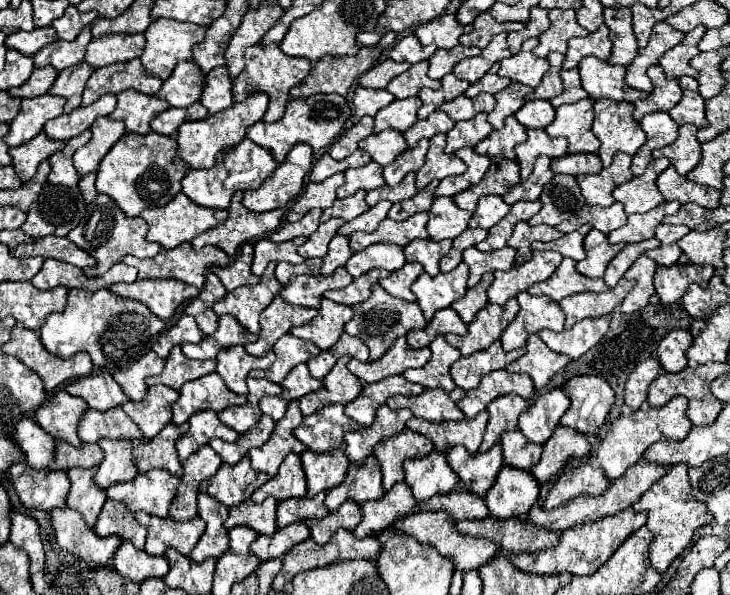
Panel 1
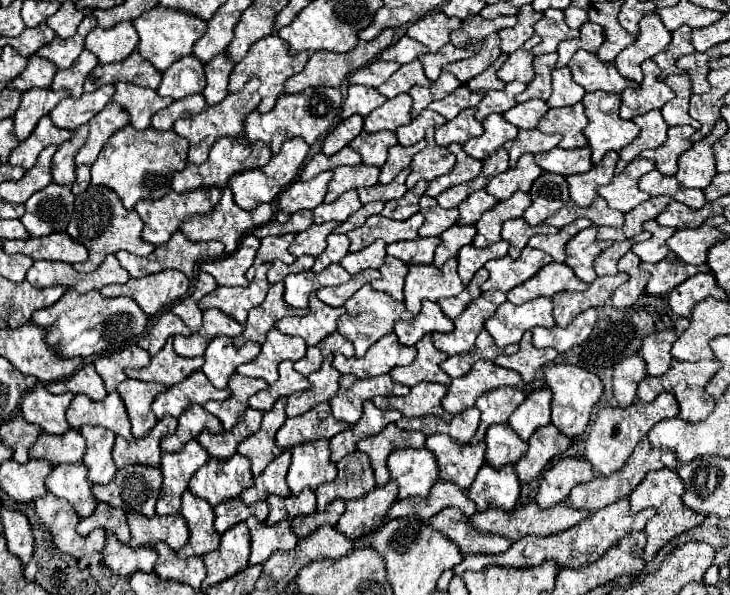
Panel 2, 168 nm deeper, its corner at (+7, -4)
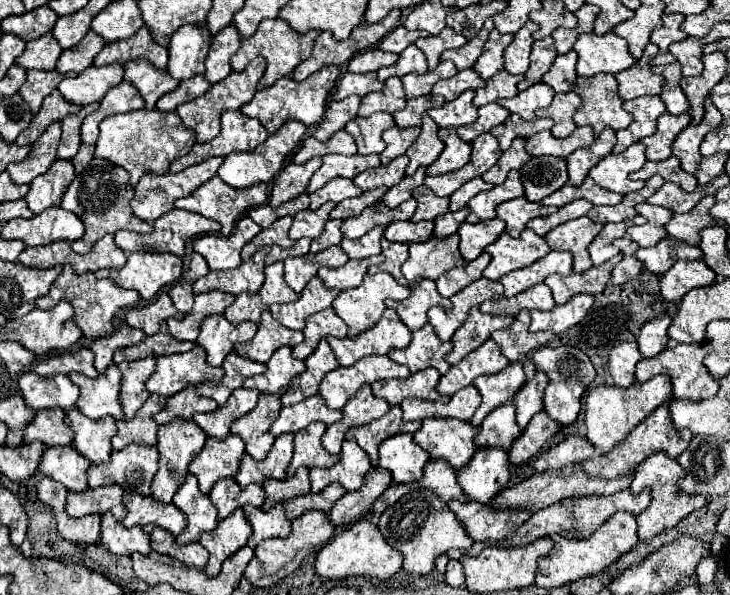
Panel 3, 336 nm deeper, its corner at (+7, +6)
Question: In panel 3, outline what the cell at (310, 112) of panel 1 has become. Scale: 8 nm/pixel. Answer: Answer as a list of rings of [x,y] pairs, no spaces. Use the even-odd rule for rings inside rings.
[[[325,66],[317,72],[313,72],[309,78],[305,78],[303,82],[295,82],[291,80],[289,76],[277,80],[273,86],[269,88],[261,88],[251,102],[247,102],[241,112],[249,118],[257,118],[265,130],[269,134],[277,132],[285,122],[289,120],[299,120],[303,122],[305,126],[311,126],[311,124],[319,124],[325,110],[327,110],[327,98],[329,94],[333,92],[335,84],[337,84],[337,78],[339,78],[339,68],[337,66]]]

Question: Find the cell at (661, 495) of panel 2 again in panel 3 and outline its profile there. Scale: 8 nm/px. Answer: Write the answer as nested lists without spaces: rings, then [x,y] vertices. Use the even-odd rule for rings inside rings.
[[[657,452],[657,454],[649,456],[641,466],[637,466],[633,482],[631,482],[631,492],[643,492],[645,488],[649,488],[651,494],[653,494],[653,500],[651,500],[649,508],[645,508],[637,516],[637,524],[639,524],[639,532],[637,534],[639,534],[639,540],[649,542],[659,532],[677,526],[679,520],[683,520],[687,514],[691,514],[691,512],[695,512],[695,510],[699,510],[699,508],[705,506],[705,498],[703,496],[697,496],[697,494],[691,496],[691,494],[681,492],[681,488],[679,488],[677,482],[683,476],[685,476],[685,472],[679,466],[679,462],[673,460],[673,458],[669,458],[665,452]]]

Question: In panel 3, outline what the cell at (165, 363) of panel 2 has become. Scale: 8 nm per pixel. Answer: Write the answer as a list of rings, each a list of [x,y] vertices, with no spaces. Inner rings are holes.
[[[165,322],[161,324],[161,330],[155,336],[147,336],[143,338],[137,346],[129,346],[129,348],[121,348],[117,350],[115,364],[119,362],[131,362],[131,360],[139,360],[139,358],[157,358],[157,356],[169,356],[169,354],[177,354],[177,352],[189,352],[193,350],[195,344],[193,342],[179,342],[175,340],[169,332]]]

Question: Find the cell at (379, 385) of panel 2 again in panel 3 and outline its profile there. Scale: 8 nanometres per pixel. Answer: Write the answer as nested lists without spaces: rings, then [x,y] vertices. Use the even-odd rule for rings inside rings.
[[[369,356],[357,362],[351,368],[339,368],[329,372],[321,386],[319,394],[325,398],[329,408],[343,408],[363,384],[373,384],[387,378],[409,378],[409,368],[391,362],[387,356]]]

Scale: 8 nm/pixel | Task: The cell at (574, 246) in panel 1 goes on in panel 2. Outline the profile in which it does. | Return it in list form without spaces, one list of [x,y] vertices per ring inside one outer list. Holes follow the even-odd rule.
[[[577,218],[573,220],[573,224],[567,224],[565,228],[561,228],[557,234],[535,234],[531,240],[529,240],[529,246],[537,248],[537,250],[543,250],[547,252],[555,262],[565,262],[565,244],[567,240],[571,240],[571,236],[575,236],[579,230],[591,226],[593,222],[589,218]]]

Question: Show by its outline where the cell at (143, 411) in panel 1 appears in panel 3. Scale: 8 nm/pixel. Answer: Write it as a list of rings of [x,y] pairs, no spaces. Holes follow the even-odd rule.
[[[143,358],[137,362],[121,362],[119,370],[123,374],[121,380],[121,404],[125,410],[125,418],[133,420],[137,410],[149,398],[145,382],[155,372],[155,358]]]

